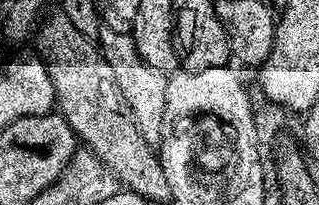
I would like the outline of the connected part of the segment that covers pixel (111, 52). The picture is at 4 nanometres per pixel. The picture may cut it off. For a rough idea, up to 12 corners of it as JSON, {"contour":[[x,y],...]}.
{"contour":[[101,28],[100,54],[114,67],[138,131],[164,136],[169,74],[150,67],[131,32]]}

